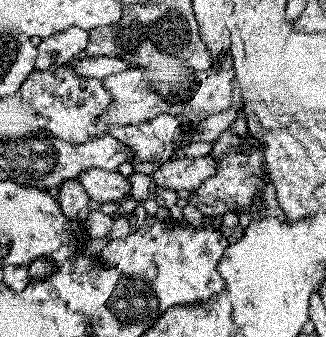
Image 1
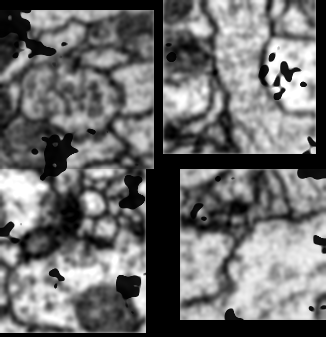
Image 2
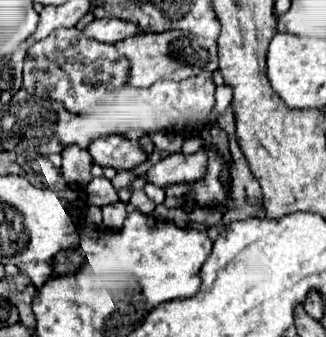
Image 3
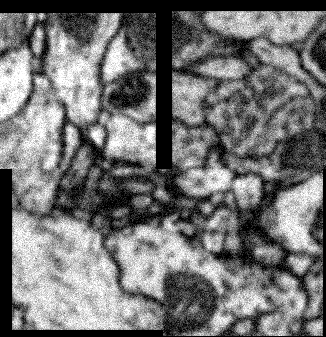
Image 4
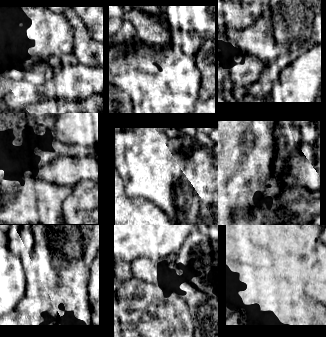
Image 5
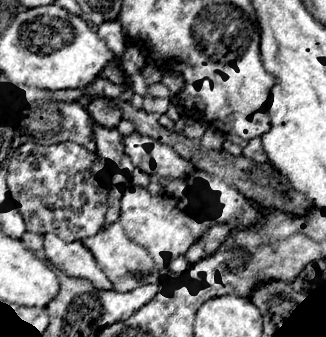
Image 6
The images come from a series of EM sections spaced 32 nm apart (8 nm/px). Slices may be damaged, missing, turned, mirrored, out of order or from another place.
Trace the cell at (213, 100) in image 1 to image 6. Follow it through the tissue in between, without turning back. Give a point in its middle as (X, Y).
(165, 226)

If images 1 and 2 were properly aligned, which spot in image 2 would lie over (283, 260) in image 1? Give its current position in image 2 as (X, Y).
(290, 260)

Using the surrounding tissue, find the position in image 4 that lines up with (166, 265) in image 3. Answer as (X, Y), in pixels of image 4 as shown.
(151, 263)

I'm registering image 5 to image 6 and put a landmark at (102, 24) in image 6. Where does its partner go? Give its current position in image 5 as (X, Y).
(198, 41)

